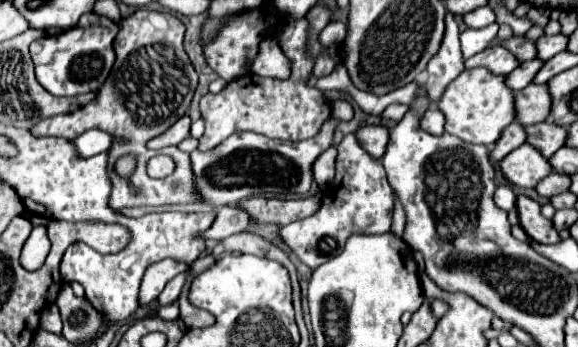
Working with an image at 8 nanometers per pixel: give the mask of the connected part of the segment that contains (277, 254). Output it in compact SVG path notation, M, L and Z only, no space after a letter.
M239 232L239 234L233 234L229 238L225 238L223 242L219 242L213 250L215 254L223 254L223 252L241 252L241 254L253 254L253 256L261 256L261 258L269 258L269 260L275 260L275 262L281 262L287 270L289 270L289 276L291 276L291 284L293 280L297 278L297 272L295 272L295 266L293 262L287 258L287 254L273 246L271 242L263 240L261 236L255 236L255 234L249 234L249 232Z

